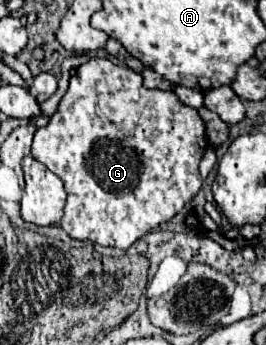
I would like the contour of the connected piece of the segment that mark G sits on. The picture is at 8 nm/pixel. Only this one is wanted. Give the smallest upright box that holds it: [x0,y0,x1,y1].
[31,57,207,249]

